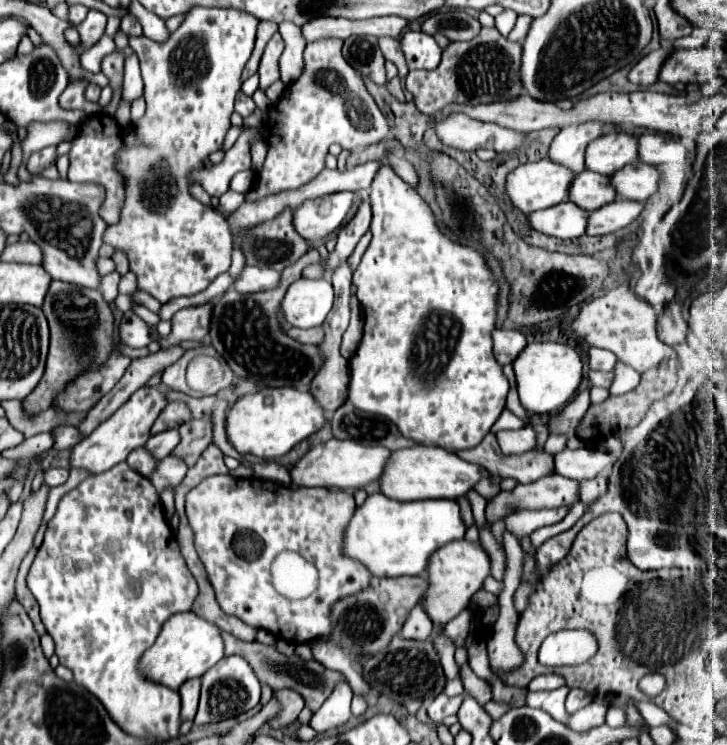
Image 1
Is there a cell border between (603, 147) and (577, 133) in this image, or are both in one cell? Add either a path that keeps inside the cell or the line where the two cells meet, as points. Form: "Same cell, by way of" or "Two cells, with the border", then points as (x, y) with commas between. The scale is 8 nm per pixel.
Two cells, with the border (585, 169), (587, 147), (593, 141), (603, 137), (608, 129)

